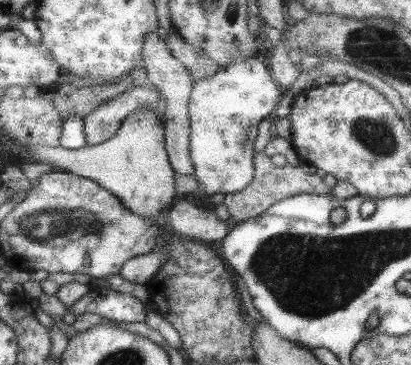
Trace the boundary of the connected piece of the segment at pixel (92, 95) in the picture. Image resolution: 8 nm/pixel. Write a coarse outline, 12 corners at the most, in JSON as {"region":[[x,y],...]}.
{"region":[[128,74],[117,83],[56,86],[51,102],[61,121],[83,116],[131,87]]}

